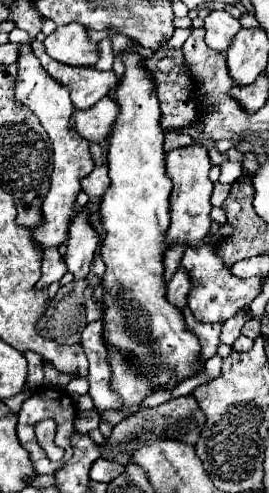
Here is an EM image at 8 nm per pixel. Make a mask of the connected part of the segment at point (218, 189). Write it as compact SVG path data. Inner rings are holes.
M215 183L213 187L213 195L211 195L211 205L221 207L223 201L227 199L227 195L231 193L231 185L223 185L223 183Z

